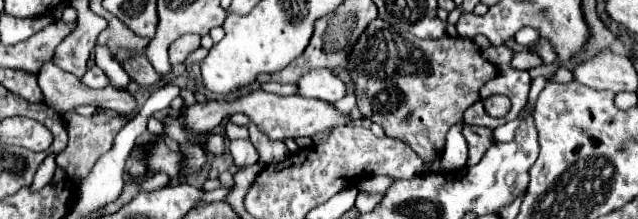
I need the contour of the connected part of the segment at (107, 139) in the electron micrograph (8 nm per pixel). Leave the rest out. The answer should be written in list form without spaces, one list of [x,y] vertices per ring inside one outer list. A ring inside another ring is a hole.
[[[67,113],[67,117],[63,117],[67,123],[67,131],[69,131],[69,145],[65,147],[65,151],[61,151],[57,155],[57,165],[61,169],[65,169],[65,173],[79,185],[81,179],[87,177],[87,173],[93,169],[95,161],[105,155],[111,149],[111,141],[115,139],[115,135],[119,133],[119,129],[127,123],[127,119],[115,115],[105,115],[105,113],[97,113],[91,117],[81,117],[75,113]]]

